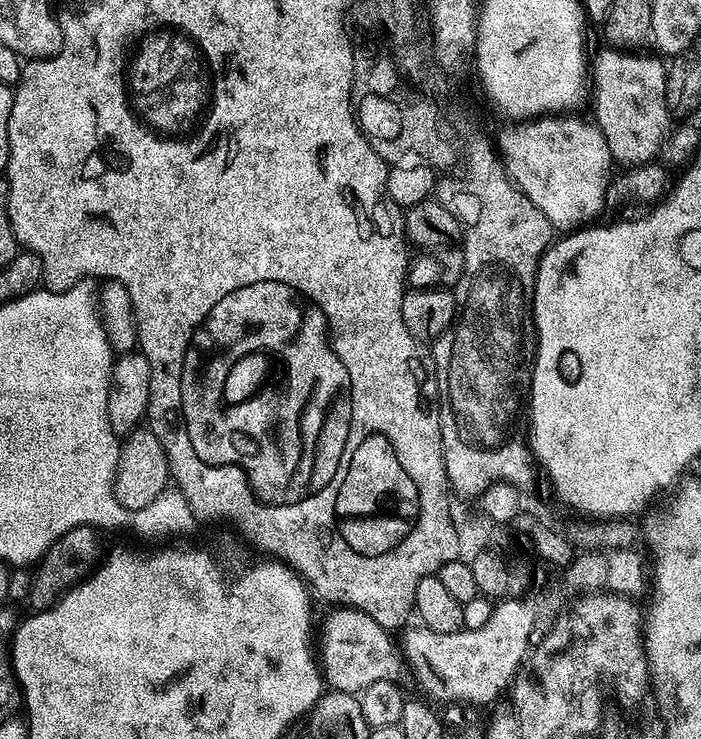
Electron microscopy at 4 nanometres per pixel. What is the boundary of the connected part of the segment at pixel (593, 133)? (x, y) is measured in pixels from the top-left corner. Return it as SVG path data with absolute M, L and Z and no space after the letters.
M552 114L513 128L500 144L498 140L504 170L520 192L542 210L553 229L567 234L599 221L596 219L608 200L608 179L614 161L595 123L587 124L576 114Z

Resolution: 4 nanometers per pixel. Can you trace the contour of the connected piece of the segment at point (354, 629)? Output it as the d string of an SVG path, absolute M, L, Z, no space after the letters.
M336 606L324 620L324 629L318 640L318 667L322 679L333 692L359 694L366 686L383 680L399 681L402 660L398 648L392 645L389 629L378 626L370 614L359 612L356 608Z

